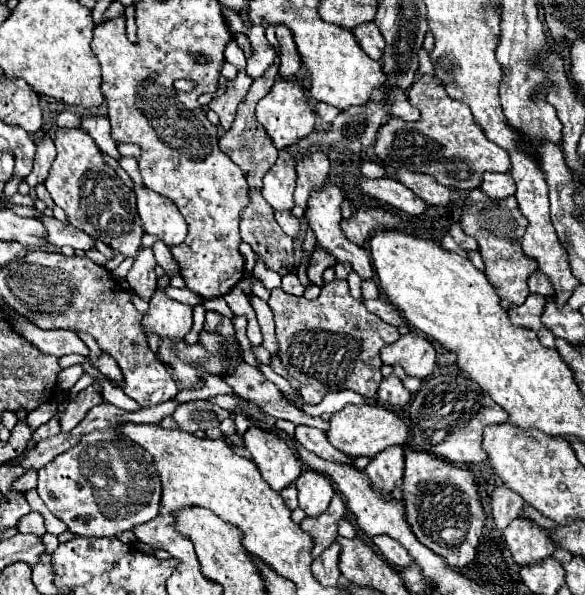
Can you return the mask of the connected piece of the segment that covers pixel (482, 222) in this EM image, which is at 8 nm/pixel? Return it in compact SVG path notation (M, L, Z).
M473 189L463 205L461 213L461 227L467 235L471 235L479 243L481 257L485 261L485 275L489 283L497 289L501 297L501 307L509 309L515 305L525 303L529 295L527 279L537 269L535 259L527 257L521 249L521 237L527 229L527 219L521 217L515 197L507 199L491 199L481 189Z

